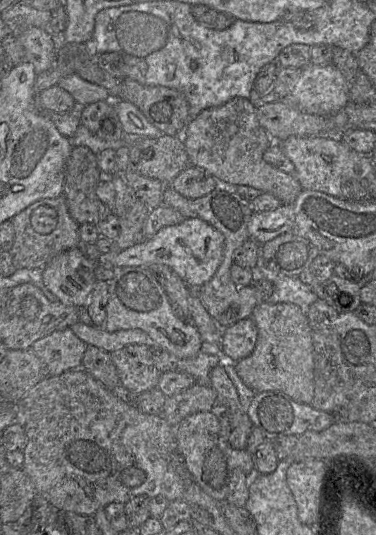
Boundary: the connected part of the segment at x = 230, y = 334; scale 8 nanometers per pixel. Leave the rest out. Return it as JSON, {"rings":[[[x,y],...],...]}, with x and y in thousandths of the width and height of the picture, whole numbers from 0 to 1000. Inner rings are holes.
{"rings":[[[668,593],[593,613],[585,664],[598,677],[628,679],[670,662],[686,634],[686,615]]]}

